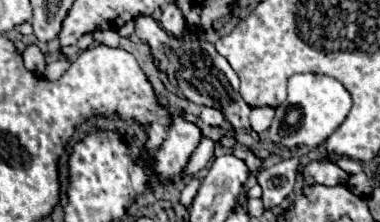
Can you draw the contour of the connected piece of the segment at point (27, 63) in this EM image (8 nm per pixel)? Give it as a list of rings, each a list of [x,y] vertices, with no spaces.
[[[28,45],[24,51],[24,67],[34,73],[34,75],[42,75],[46,69],[46,57],[40,51],[38,45]]]

